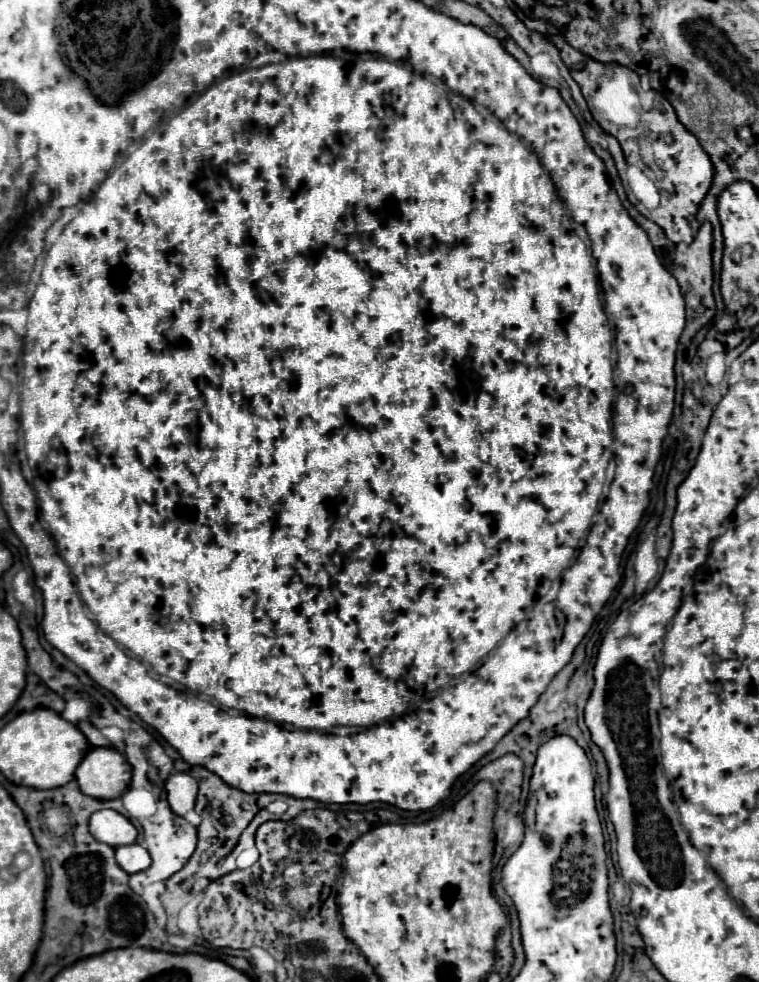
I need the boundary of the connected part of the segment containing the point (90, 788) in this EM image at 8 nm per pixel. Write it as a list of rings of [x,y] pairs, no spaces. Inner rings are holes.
[[[92,748],[76,768],[76,782],[86,796],[114,800],[128,790],[130,764],[114,748]]]

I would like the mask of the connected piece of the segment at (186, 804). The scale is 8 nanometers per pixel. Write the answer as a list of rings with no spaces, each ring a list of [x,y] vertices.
[[[172,772],[166,780],[166,796],[172,812],[178,816],[186,816],[196,802],[198,784],[196,780],[186,772]]]

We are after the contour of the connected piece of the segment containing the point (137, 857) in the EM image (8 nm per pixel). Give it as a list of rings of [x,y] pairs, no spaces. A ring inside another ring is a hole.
[[[128,844],[116,848],[116,862],[124,872],[136,874],[140,870],[146,870],[152,860],[146,848],[142,848],[140,844]]]

